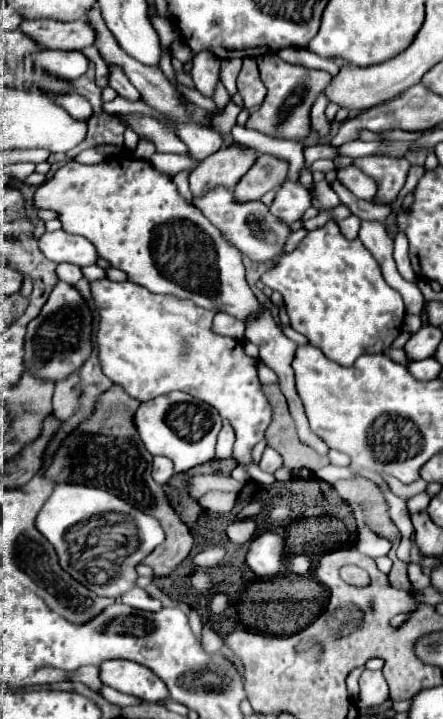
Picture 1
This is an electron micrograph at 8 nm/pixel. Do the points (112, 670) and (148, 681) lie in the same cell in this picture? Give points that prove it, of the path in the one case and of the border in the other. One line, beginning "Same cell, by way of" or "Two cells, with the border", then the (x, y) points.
Same cell, by way of (127, 680)

